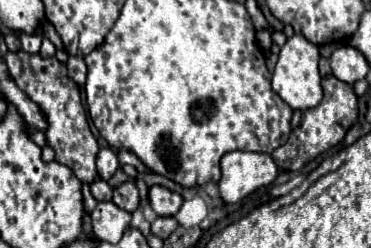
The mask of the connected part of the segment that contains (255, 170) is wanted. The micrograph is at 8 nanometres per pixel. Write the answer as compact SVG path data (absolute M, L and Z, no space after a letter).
M232 151L220 159L220 171L220 197L226 203L238 203L252 191L270 185L276 179L278 167L268 153Z

